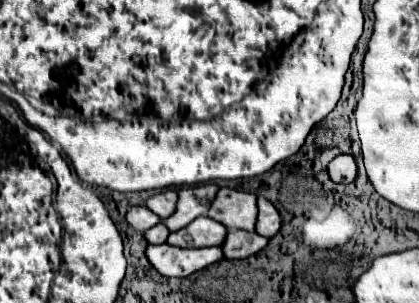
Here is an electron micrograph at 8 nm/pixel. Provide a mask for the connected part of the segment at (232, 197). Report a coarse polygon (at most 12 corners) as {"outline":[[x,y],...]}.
{"outline":[[222,187],[208,217],[254,231],[256,195]]}

